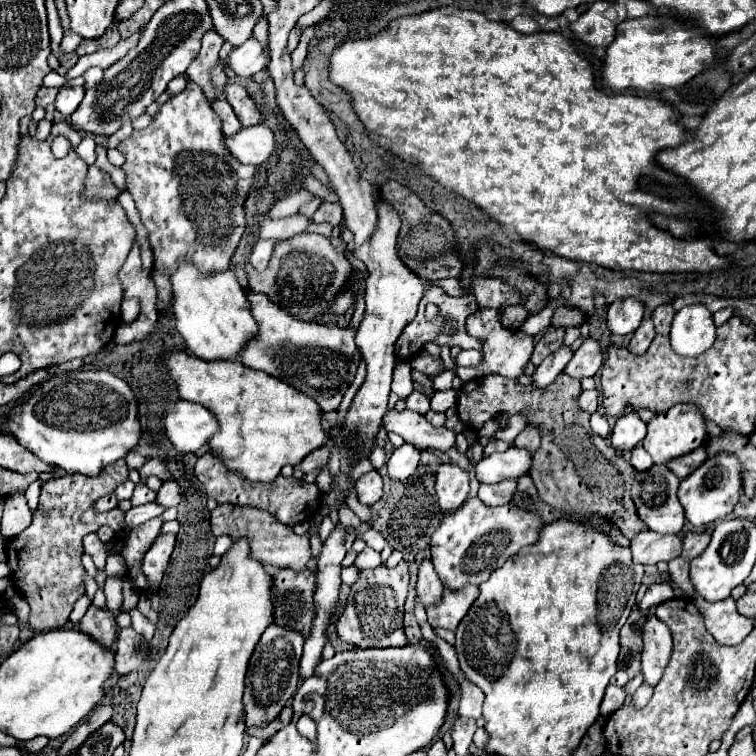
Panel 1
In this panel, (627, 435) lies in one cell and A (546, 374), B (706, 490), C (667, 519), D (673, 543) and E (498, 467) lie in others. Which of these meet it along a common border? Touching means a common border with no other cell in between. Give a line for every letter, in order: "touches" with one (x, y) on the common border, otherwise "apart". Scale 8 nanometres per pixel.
A: apart
B: apart
C: apart
D: apart
E: apart

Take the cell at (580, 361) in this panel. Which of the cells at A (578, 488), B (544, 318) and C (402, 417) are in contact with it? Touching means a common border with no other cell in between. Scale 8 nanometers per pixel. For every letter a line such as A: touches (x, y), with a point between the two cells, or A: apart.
A: touches (571, 376)
B: apart
C: apart

